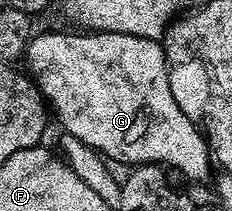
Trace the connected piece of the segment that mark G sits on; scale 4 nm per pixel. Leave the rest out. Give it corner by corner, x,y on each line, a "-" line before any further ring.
70,31
74,33
38,33
35,32
31,36
29,43
26,45
24,54
25,68
28,70
29,76
36,79
36,84
45,100
48,102
49,108
58,116
60,124
66,128
65,132
71,137
80,139
88,147
98,150
103,157
111,162
119,161
125,167
137,167
140,165
161,165
174,169
179,169
184,176
190,181
206,181
210,177
210,165
212,166
212,150
208,144
207,138
204,136
203,130
195,124
192,119
188,119
188,115
184,115
184,111
180,111
180,107
176,103
176,99
172,99
172,87
170,86
170,71
166,63
166,52
159,42
152,39
144,39
136,35
124,35
123,33
104,33
101,31

